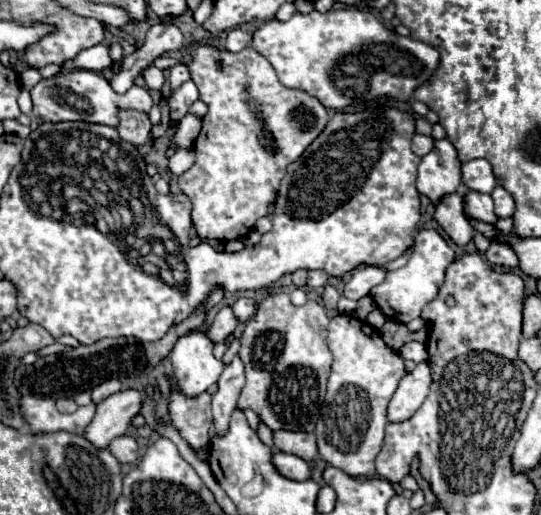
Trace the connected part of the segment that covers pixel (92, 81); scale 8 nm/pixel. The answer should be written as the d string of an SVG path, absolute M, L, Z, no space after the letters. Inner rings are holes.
M74 69L74 71L60 71L58 75L50 79L42 79L32 91L32 101L34 101L34 115L38 115L44 121L88 121L88 123L102 123L116 127L118 113L120 109L136 109L148 113L152 107L152 97L146 89L134 85L128 93L118 95L110 83L98 75L96 71L84 71L84 69Z

